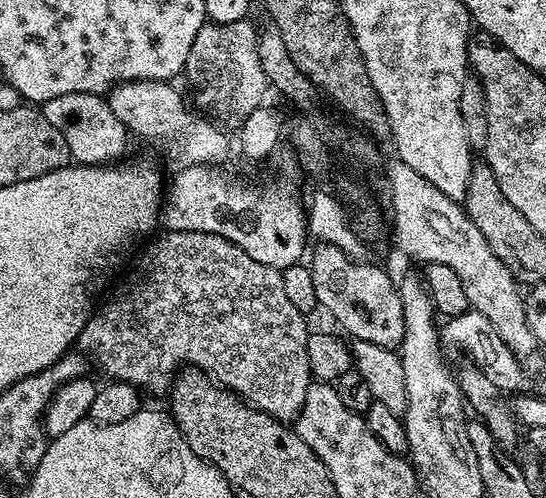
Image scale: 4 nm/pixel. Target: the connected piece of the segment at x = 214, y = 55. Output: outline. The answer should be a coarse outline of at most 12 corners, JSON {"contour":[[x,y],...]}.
{"contour":[[207,21],[188,52],[193,105],[223,127],[267,101],[259,27]]}

